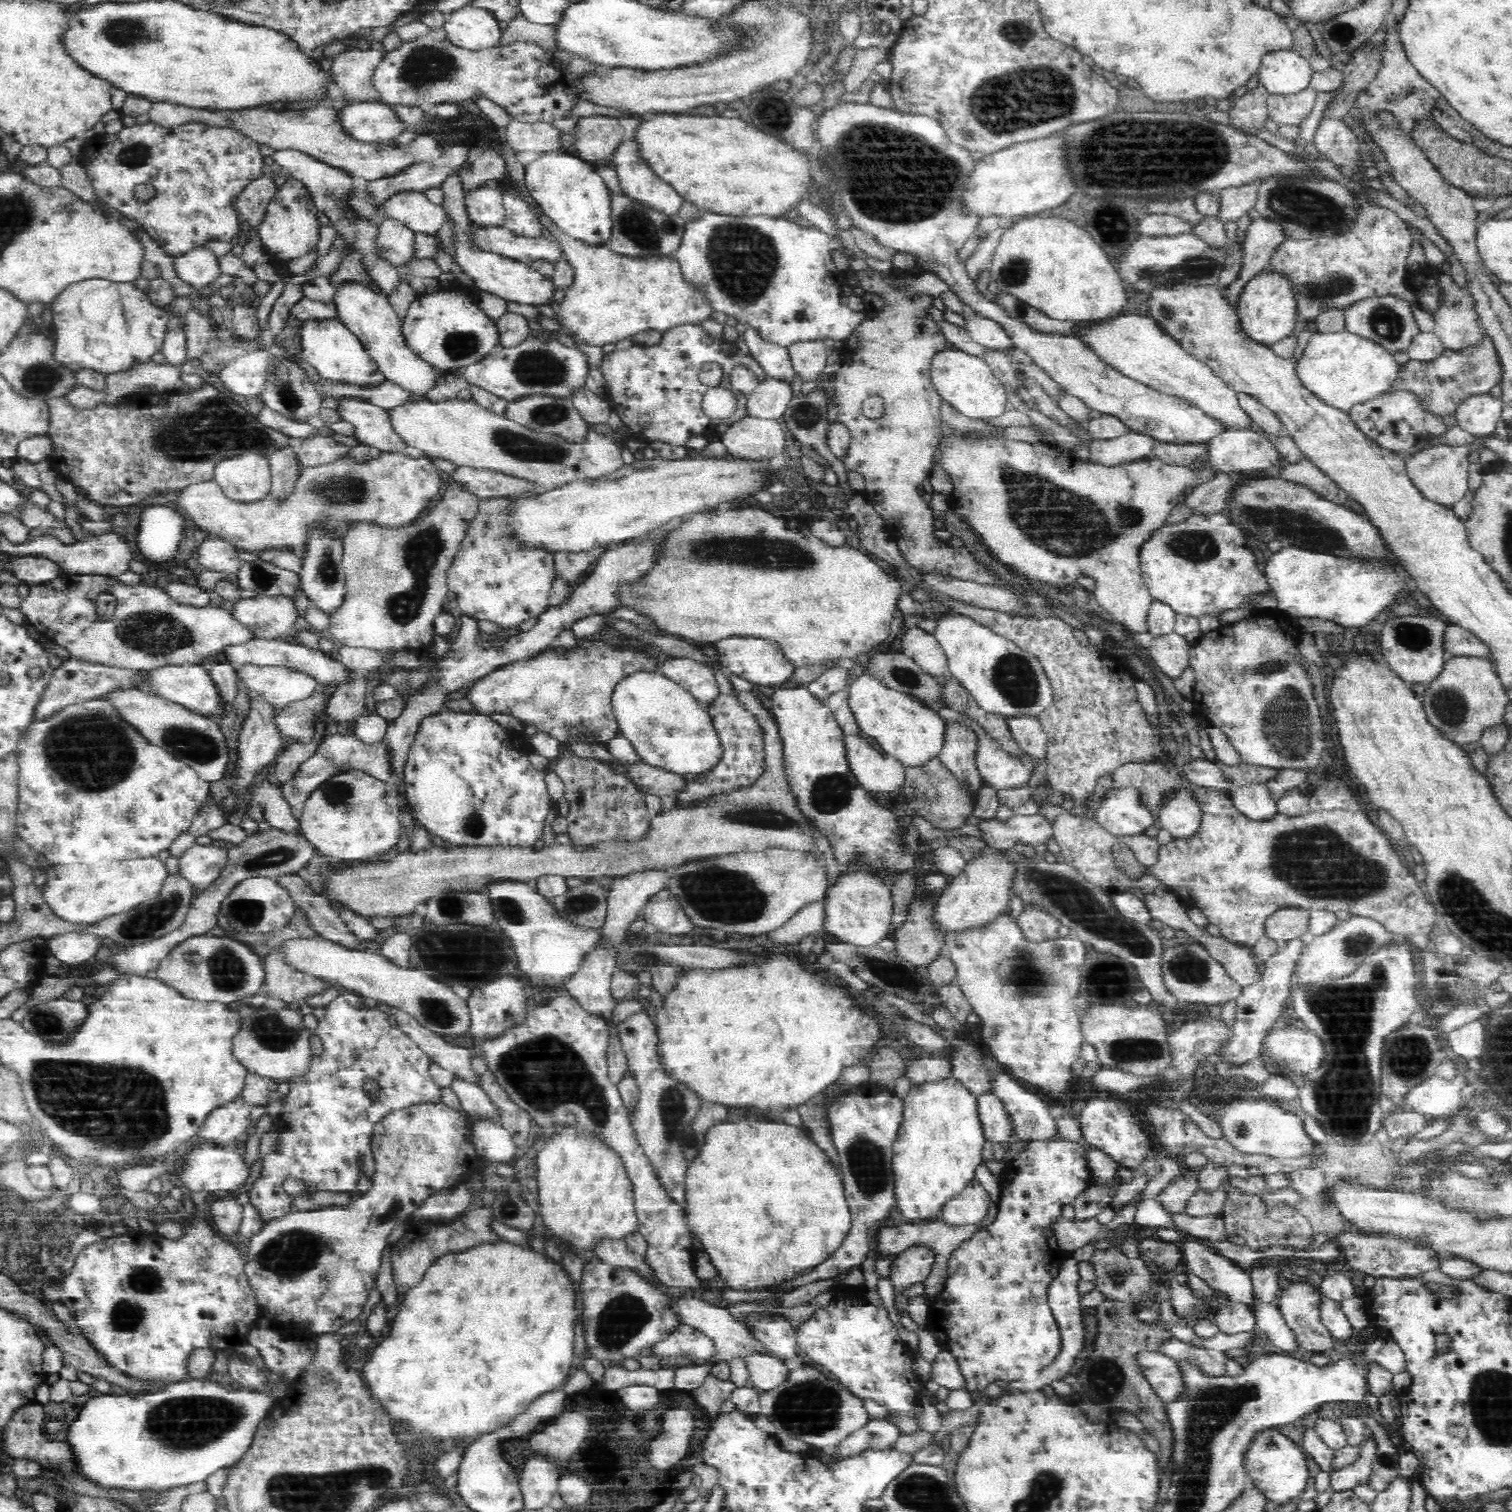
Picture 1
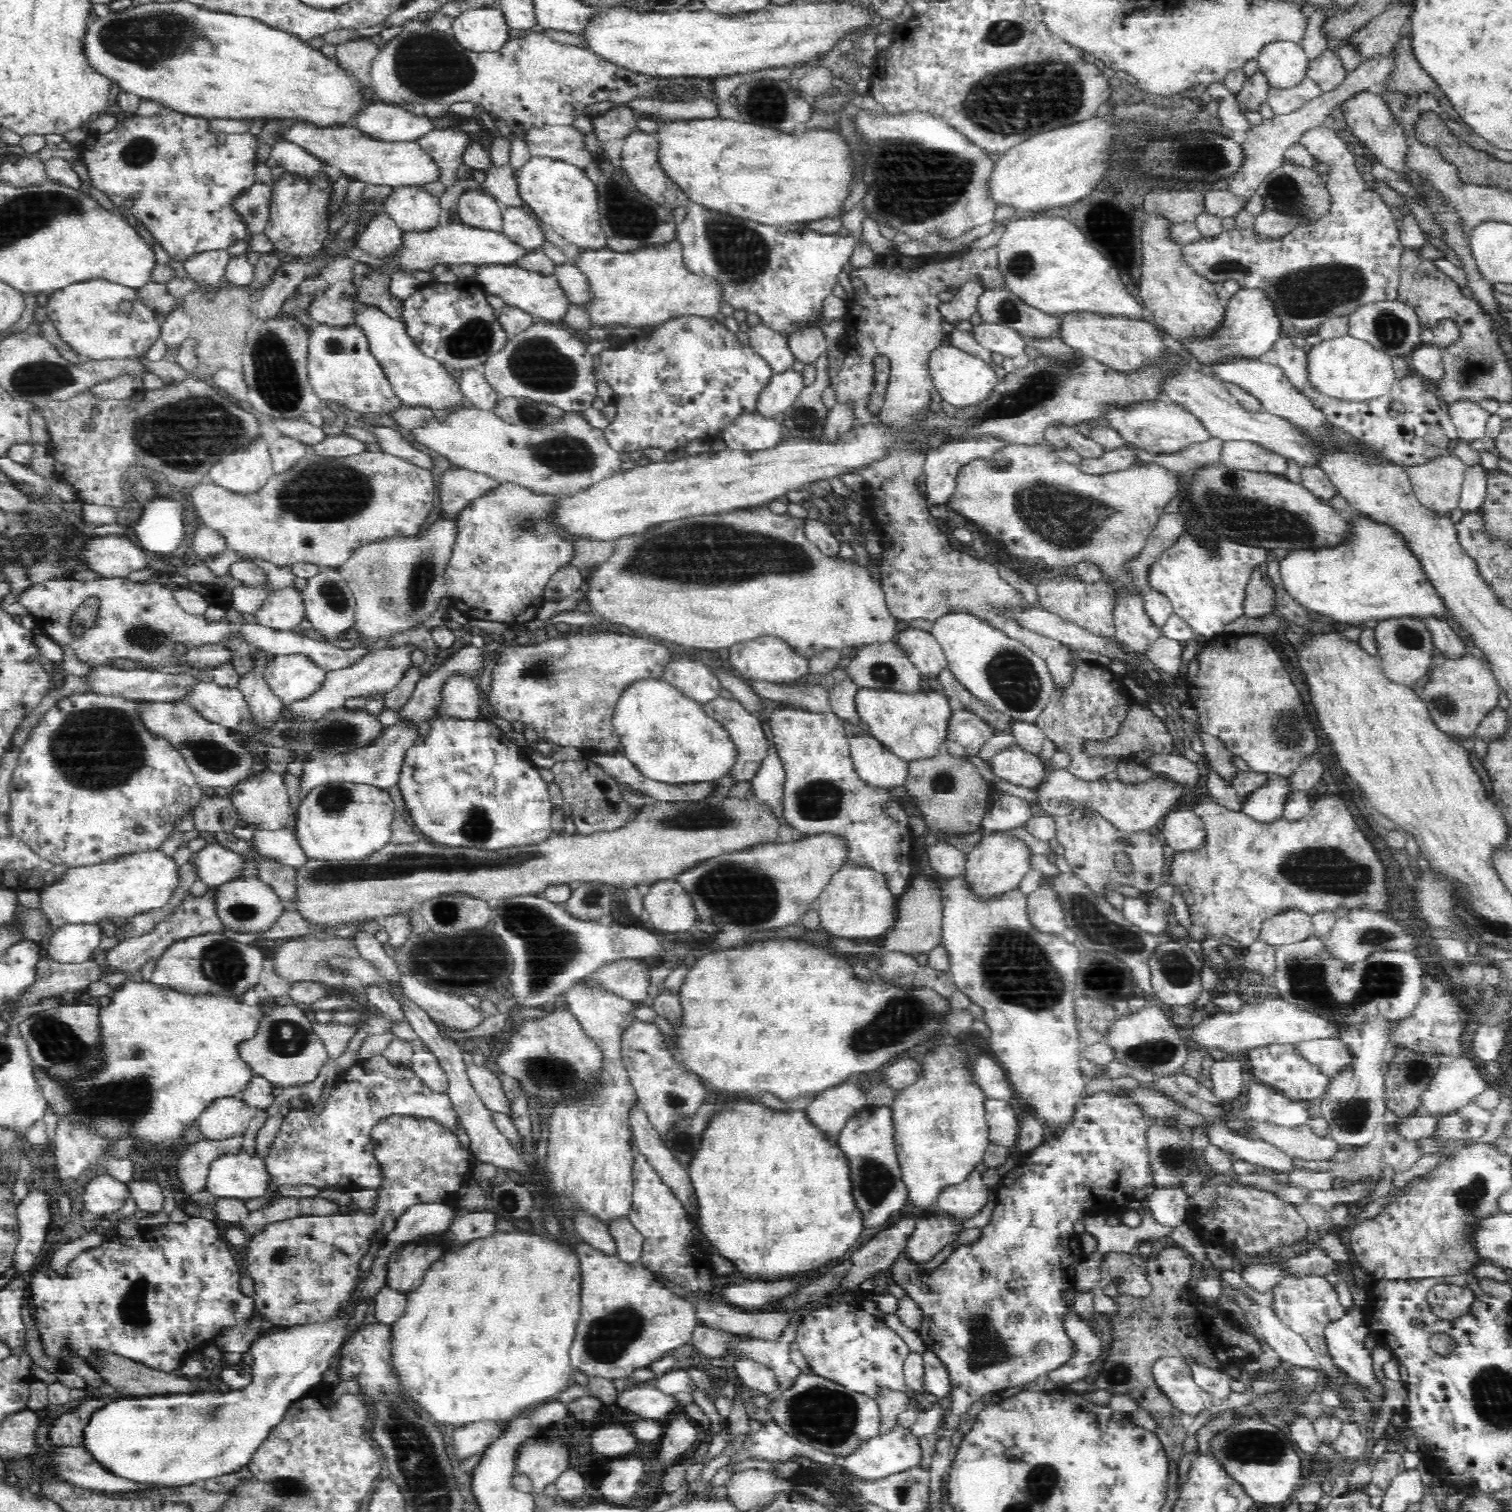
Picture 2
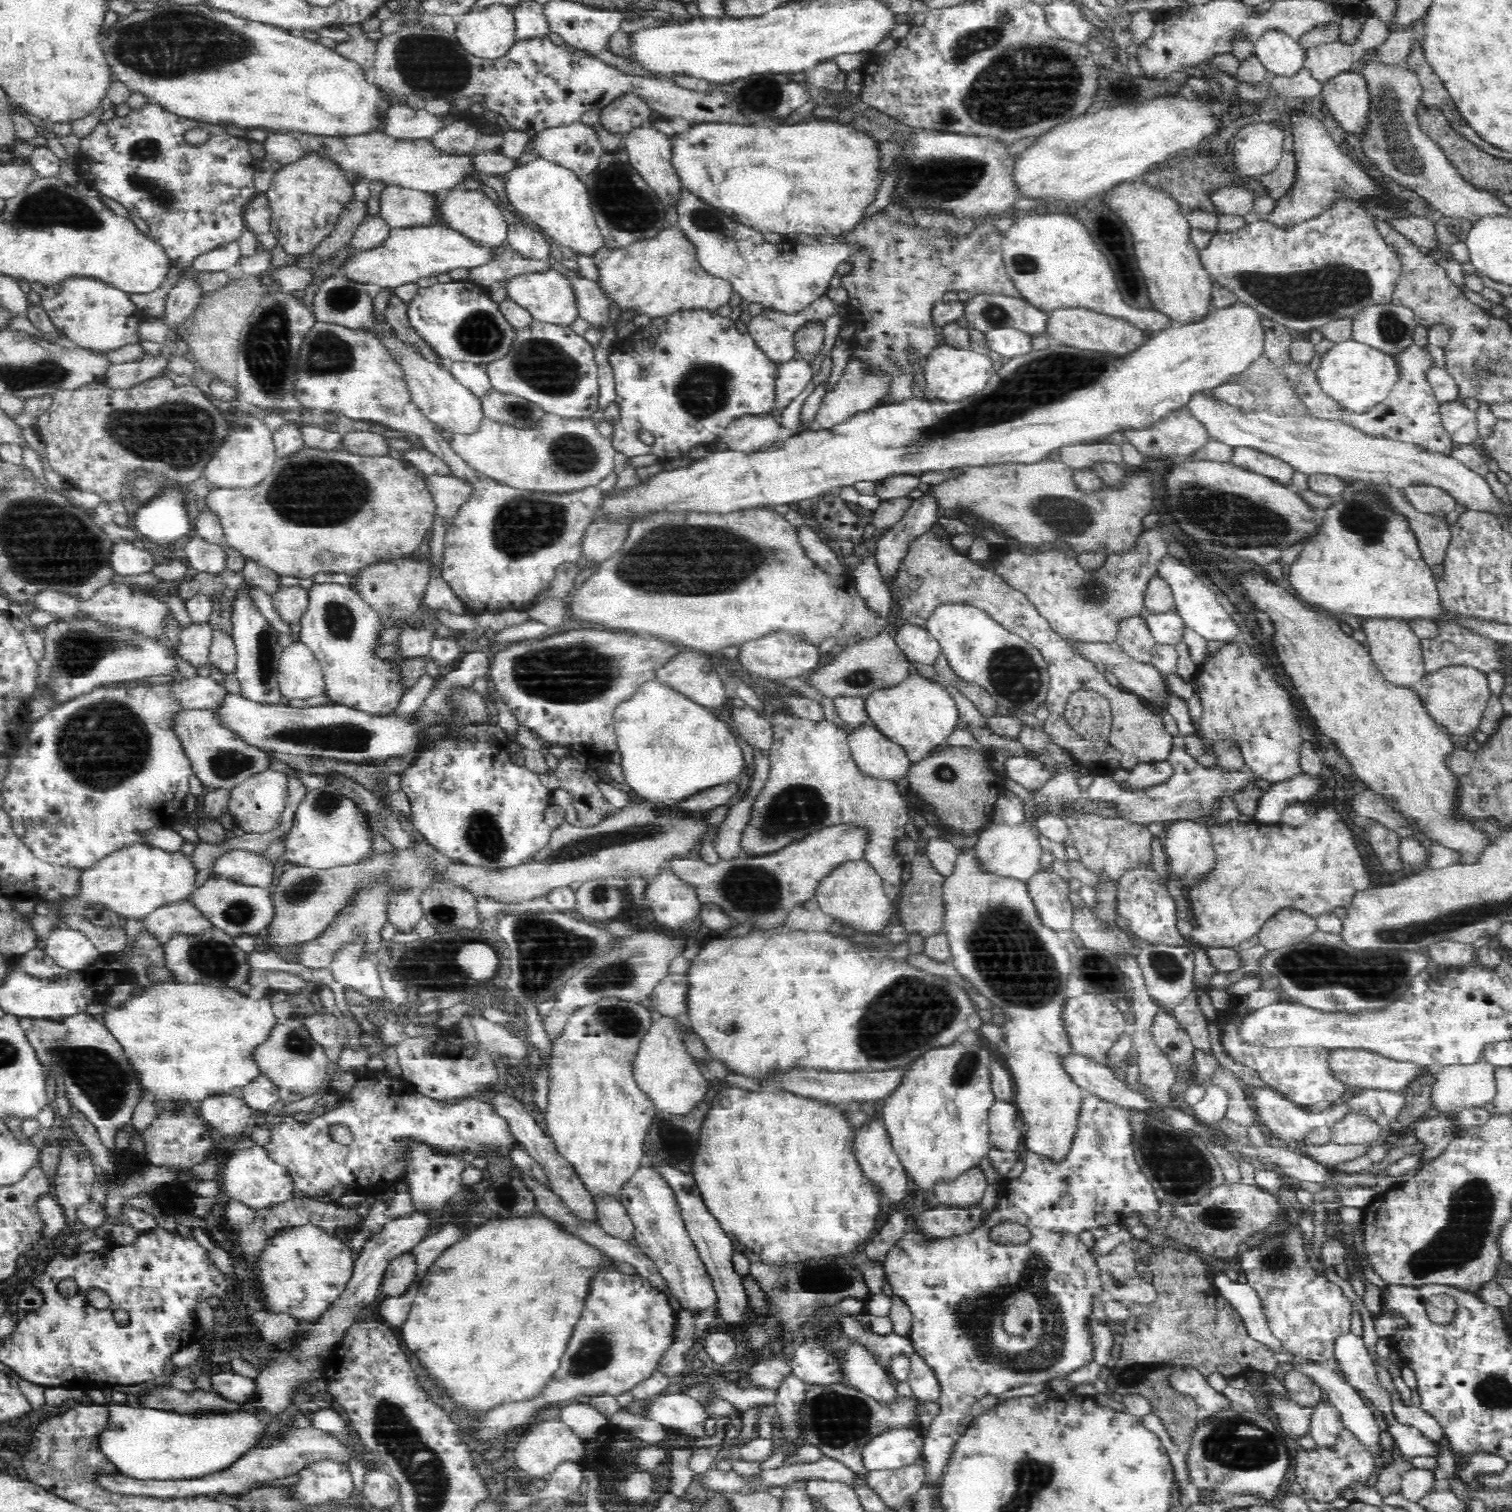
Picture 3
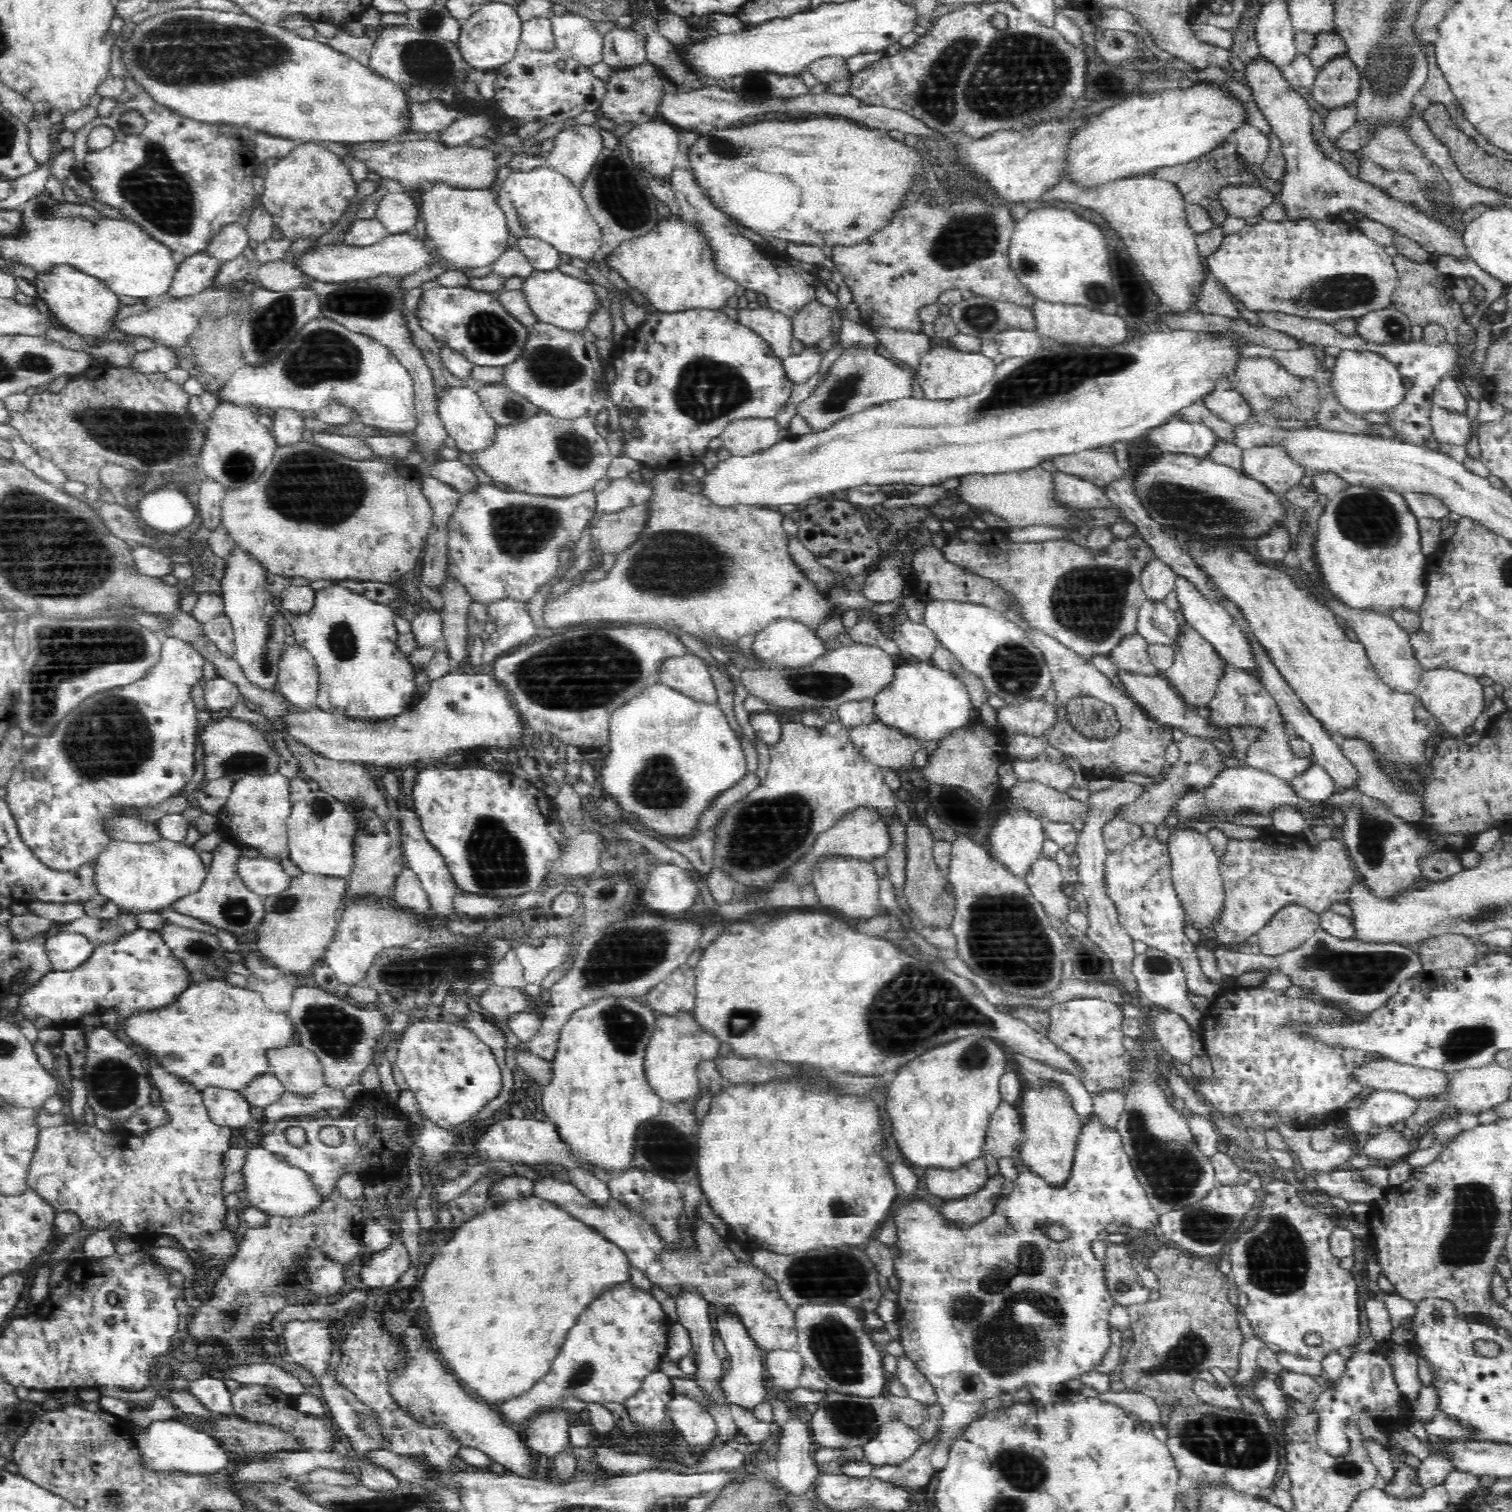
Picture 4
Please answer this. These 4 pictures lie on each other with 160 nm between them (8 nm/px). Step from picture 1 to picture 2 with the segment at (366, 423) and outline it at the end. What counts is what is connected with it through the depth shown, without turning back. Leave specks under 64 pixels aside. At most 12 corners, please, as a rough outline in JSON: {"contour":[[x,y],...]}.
{"contour":[[368,427],[392,456],[426,470],[434,458],[414,448],[394,428]]}

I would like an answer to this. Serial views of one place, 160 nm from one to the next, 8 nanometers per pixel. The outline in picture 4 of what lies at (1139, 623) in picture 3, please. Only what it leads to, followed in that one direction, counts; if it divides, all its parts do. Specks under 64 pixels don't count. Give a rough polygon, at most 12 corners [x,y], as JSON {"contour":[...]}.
{"contour":[[1138,634],[1114,648],[1110,658],[1122,673],[1162,675],[1150,662]]}

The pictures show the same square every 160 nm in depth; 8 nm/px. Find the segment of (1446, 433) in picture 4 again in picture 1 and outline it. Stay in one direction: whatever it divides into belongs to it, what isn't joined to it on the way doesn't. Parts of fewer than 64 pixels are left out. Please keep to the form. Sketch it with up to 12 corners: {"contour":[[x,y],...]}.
{"contour":[[1464,399],[1451,421],[1476,436],[1495,433],[1503,401]]}

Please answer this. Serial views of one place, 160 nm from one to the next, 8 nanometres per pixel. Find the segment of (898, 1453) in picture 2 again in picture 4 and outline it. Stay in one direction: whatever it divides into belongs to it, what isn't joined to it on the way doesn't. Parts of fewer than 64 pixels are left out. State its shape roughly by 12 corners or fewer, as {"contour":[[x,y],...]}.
{"contour":[[890,1420],[863,1445],[871,1465],[900,1464],[923,1441],[917,1429]]}

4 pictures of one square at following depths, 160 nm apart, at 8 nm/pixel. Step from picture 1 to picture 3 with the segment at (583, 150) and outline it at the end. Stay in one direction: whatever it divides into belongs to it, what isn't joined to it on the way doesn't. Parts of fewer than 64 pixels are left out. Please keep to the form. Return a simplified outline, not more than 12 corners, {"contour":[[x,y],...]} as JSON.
{"contour":[[622,92],[600,111],[610,132],[649,124],[652,109],[637,92]]}

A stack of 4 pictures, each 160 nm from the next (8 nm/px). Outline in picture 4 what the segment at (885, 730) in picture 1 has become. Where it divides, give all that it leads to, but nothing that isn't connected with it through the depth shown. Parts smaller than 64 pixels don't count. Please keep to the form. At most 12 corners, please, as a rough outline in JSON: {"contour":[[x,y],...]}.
{"contour":[[931,659],[896,660],[877,720],[938,741],[970,724],[962,680]]}

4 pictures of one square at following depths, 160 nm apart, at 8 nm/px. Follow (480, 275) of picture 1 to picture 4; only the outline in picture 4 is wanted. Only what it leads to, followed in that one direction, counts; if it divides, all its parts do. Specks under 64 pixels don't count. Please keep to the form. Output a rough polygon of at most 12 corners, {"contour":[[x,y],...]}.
{"contour":[[534,271],[523,291],[540,321],[579,333],[602,309],[588,283]]}

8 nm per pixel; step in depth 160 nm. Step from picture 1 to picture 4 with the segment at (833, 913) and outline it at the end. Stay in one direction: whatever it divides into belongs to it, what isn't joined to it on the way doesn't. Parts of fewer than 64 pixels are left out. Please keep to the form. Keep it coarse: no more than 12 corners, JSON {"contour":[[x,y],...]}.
{"contour":[[825,855],[810,879],[823,909],[883,912],[874,864]]}

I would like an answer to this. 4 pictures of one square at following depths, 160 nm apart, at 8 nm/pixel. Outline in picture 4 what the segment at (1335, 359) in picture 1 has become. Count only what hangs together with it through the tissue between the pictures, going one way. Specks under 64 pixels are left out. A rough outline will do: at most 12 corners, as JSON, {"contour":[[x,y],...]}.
{"contour":[[1344,350],[1331,390],[1360,417],[1410,394],[1381,355]]}

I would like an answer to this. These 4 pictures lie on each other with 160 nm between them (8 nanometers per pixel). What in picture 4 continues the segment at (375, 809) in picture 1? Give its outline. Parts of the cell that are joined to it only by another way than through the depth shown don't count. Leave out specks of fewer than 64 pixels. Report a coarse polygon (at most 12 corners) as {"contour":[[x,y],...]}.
{"contour":[[314,791],[288,816],[303,873],[348,880],[383,828],[363,796]]}

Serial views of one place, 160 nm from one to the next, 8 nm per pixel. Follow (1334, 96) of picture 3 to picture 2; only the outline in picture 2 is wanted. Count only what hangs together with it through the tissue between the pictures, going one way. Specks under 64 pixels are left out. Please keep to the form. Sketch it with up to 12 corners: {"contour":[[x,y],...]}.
{"contour":[[1375,88],[1339,108],[1380,165],[1406,175],[1402,129]]}

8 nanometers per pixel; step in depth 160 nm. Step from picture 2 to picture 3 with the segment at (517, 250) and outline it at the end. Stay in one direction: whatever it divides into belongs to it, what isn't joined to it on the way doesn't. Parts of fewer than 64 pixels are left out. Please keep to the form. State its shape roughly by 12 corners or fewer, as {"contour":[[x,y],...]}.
{"contour":[[440,225],[391,229],[341,266],[395,288],[489,263],[492,250]]}

